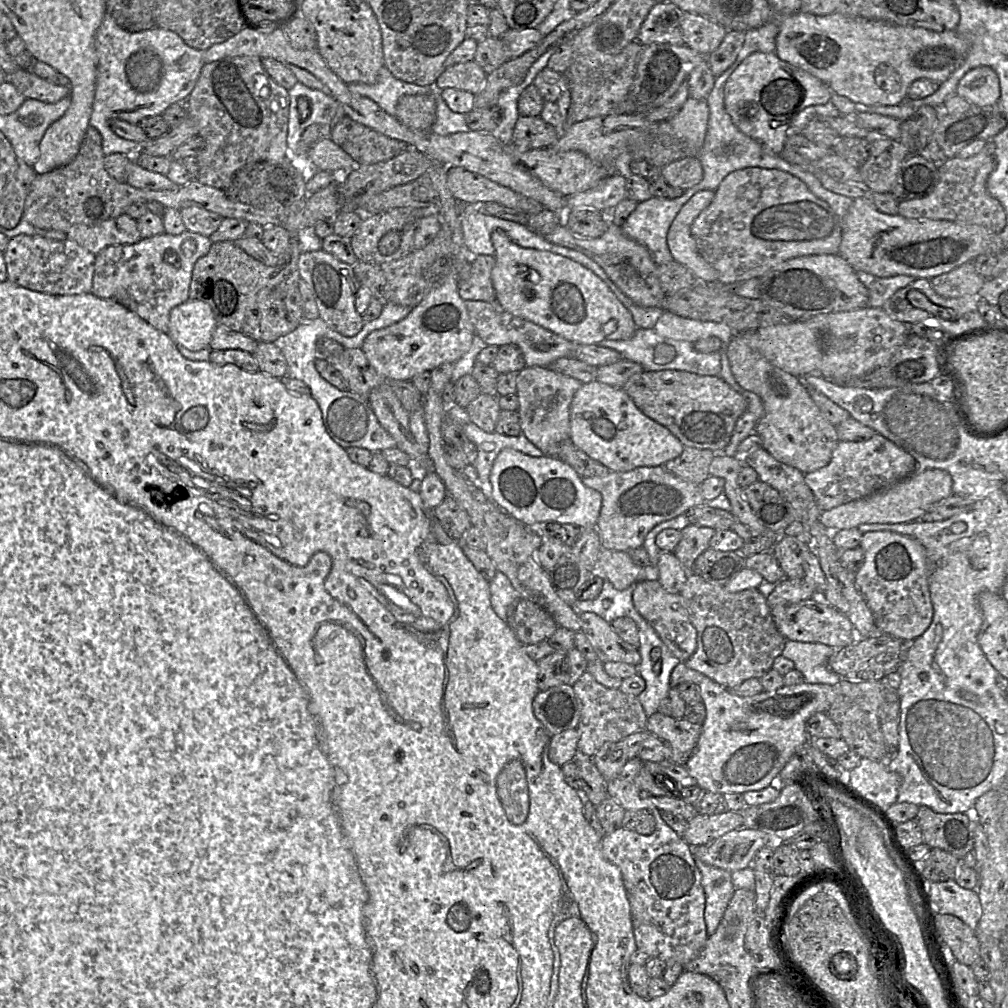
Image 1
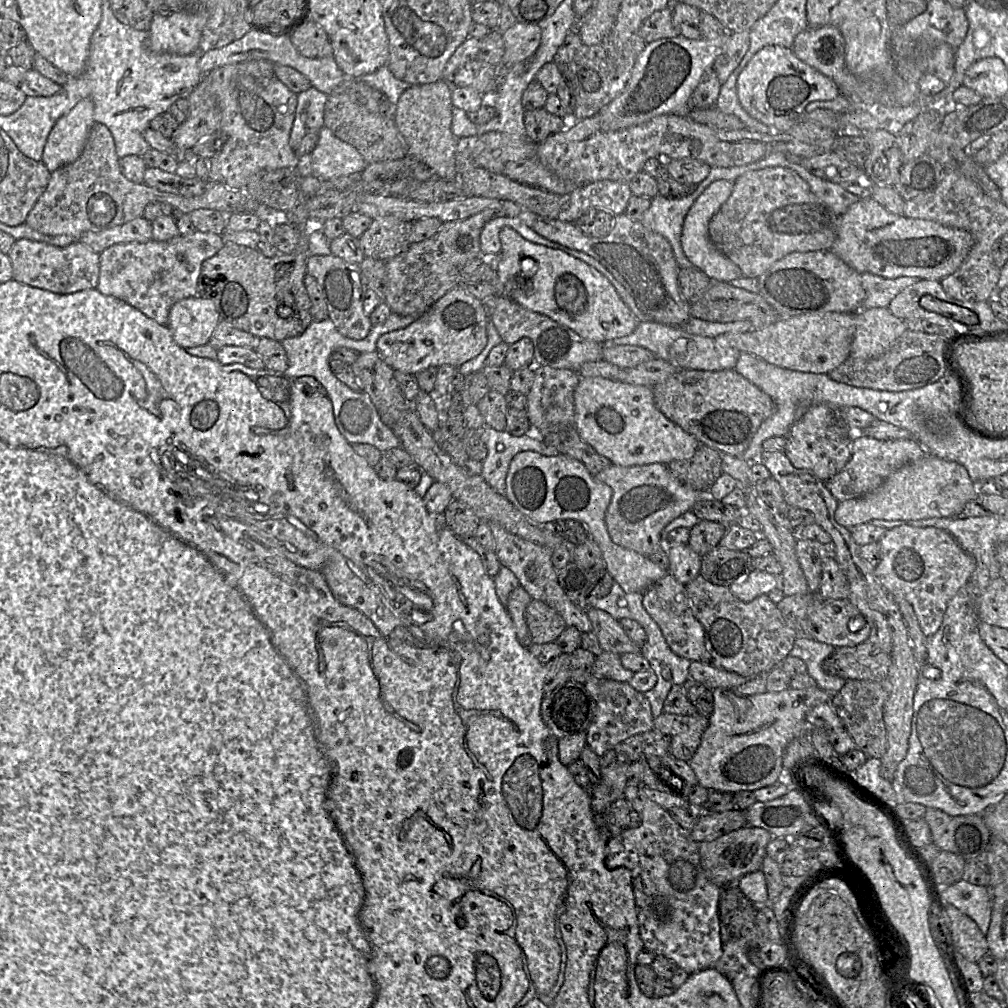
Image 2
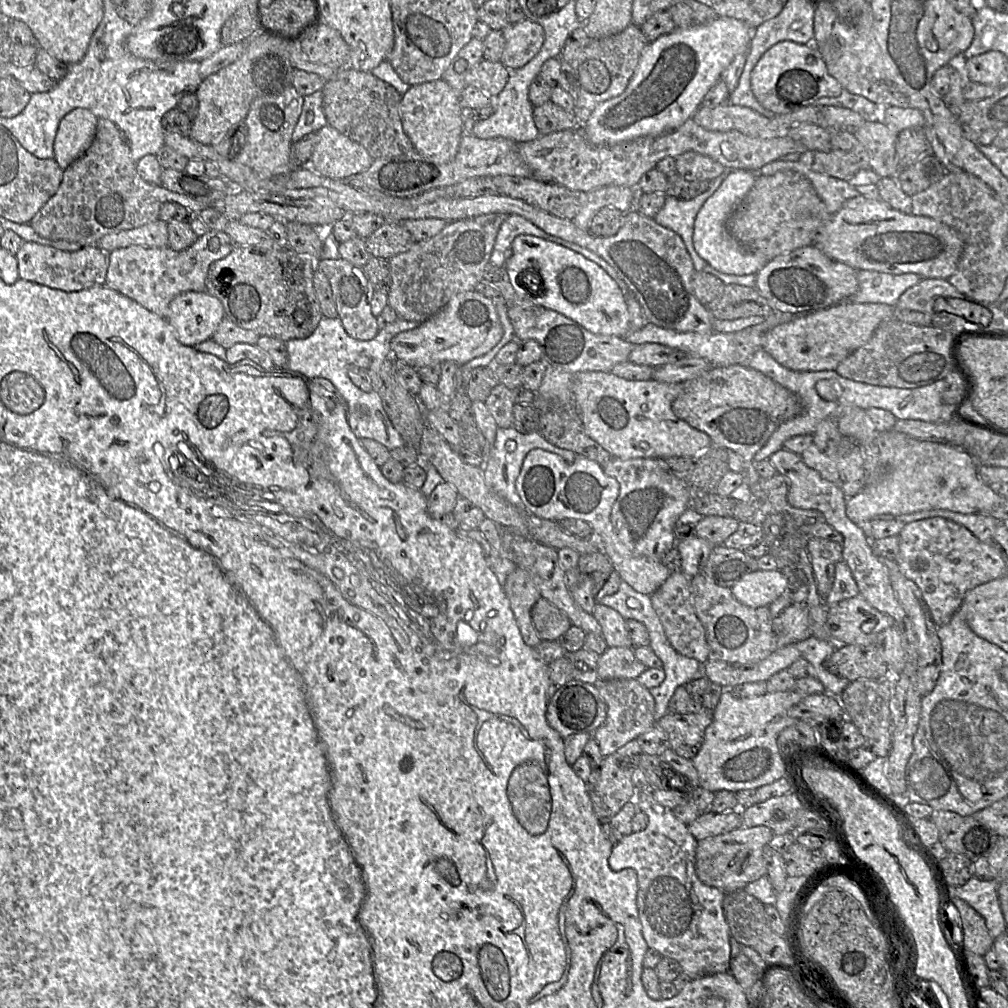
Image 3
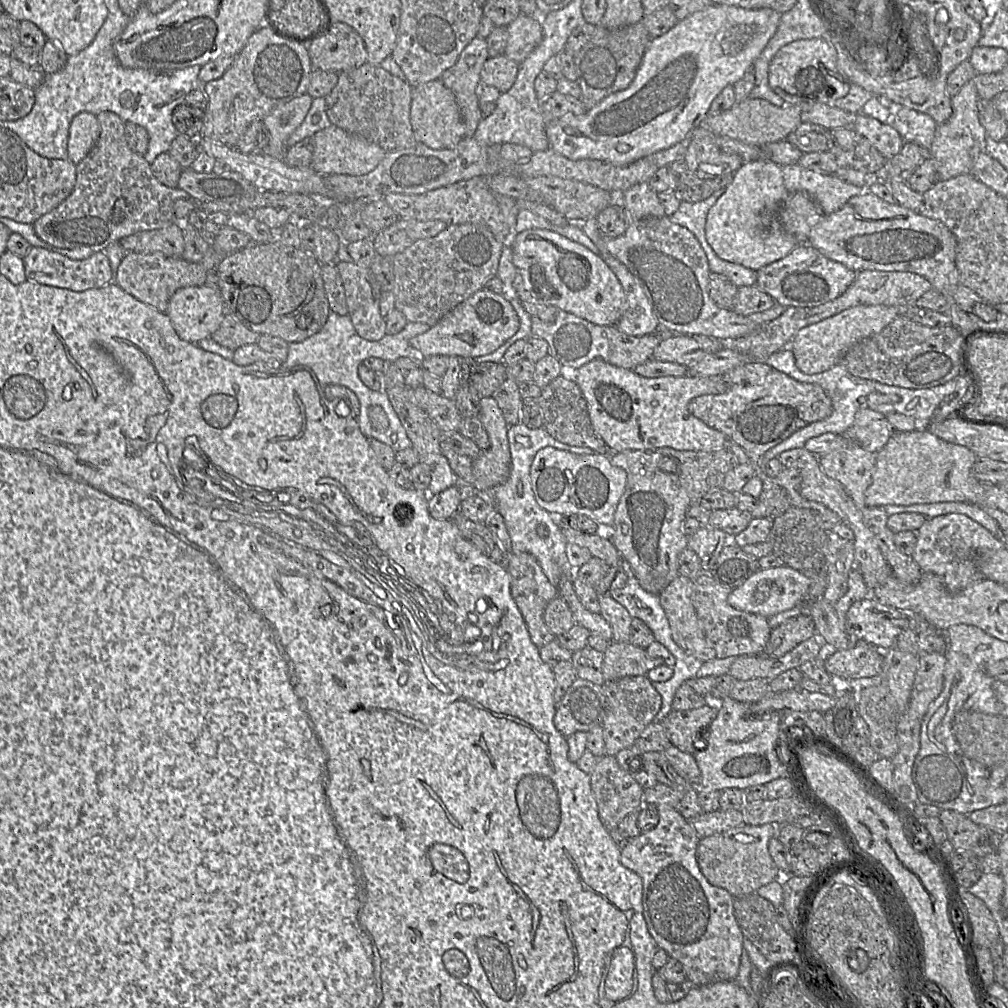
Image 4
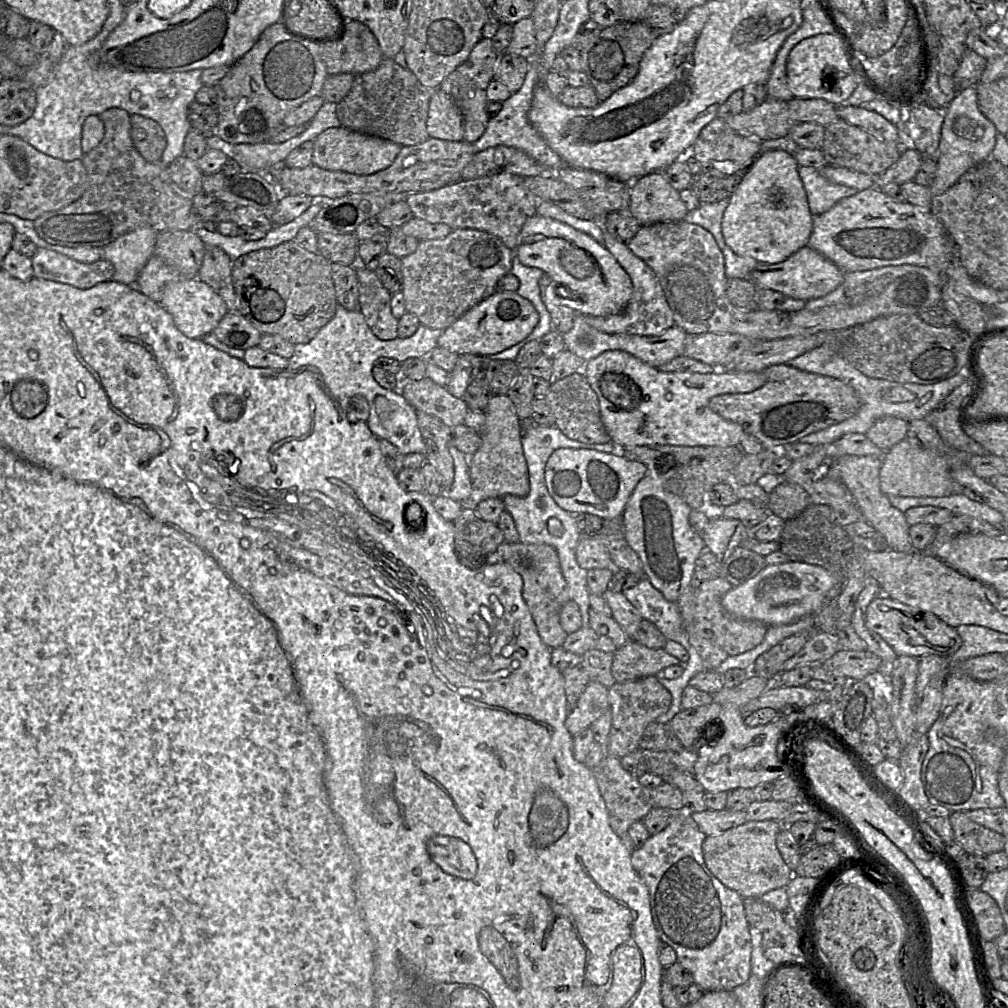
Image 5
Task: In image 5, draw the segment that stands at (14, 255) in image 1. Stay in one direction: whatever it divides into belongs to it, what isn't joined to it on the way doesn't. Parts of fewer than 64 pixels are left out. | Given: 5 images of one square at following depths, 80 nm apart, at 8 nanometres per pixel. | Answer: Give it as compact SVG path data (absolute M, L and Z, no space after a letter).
M38 247L31 261L33 278L64 283L79 289L89 289L107 282L114 275L113 264L104 258L93 263L82 263L45 248Z

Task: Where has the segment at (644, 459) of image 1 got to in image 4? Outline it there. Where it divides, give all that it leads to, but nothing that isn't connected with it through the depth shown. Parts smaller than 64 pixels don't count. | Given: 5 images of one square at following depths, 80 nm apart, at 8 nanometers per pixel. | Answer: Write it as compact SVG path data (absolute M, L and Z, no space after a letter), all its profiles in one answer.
M595 359L575 371L572 379L587 401L595 432L612 451L655 450L661 447L712 451L726 446L729 441L723 432L708 426L688 409L690 401L698 396L724 393L728 384L722 375L647 378L632 369Z

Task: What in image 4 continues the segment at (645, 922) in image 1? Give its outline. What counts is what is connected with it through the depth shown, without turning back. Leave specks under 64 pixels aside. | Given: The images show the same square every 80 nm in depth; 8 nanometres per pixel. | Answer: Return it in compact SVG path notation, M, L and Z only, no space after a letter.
M668 805L655 807L659 814L657 826L629 839L620 856L621 864L642 879L643 915L648 931L657 947L682 964L687 979L695 986L734 980L738 974L744 940L733 913L734 897L728 891L710 884L702 874L696 857L700 838L691 822Z

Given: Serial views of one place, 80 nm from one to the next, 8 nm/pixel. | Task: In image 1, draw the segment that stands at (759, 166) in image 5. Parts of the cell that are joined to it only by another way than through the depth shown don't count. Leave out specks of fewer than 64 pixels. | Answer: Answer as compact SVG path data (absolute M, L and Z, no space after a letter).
M703 190L692 196L673 220L667 234L673 260L688 268L700 283L718 282L718 272L699 254L691 226L714 196L715 190Z

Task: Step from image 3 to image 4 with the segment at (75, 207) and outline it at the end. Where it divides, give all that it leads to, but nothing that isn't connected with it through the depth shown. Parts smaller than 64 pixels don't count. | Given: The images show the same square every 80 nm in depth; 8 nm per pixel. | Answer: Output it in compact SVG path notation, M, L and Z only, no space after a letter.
M106 111L96 117L100 126L100 135L92 150L76 165L76 182L73 191L59 206L42 215L32 224L40 239L60 248L88 248L94 252L103 251L110 244L129 235L179 223L174 214L174 203L179 199L192 199L186 191L162 184L154 176L151 163L130 149L125 139L126 123L117 114Z

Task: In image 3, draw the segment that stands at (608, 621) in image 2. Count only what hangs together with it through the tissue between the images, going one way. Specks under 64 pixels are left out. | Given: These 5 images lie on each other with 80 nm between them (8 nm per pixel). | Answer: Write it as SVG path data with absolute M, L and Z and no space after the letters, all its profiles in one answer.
M596 603L592 615L601 626L601 635L608 647L632 647L632 641L619 612L608 606Z

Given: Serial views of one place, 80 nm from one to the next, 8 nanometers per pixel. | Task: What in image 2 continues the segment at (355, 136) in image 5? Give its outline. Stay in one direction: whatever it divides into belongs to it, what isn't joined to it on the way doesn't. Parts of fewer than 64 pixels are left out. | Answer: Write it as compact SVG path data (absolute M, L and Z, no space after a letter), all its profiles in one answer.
M324 126L319 130L319 140L311 153L310 163L313 175L321 179L359 175L368 165L354 146L340 140L329 128Z

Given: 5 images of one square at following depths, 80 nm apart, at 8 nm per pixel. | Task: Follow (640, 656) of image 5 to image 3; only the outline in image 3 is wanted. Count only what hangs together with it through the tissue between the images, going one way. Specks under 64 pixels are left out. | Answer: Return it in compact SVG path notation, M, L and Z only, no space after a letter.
M608 647L598 659L599 679L637 679L647 668L634 655L633 647Z

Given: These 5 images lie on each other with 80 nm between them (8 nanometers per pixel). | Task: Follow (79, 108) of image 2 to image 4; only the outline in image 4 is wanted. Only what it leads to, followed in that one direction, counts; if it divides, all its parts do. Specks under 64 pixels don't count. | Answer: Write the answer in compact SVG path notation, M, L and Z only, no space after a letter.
M88 112L77 114L69 127L68 160L77 165L92 150L100 135L97 117Z

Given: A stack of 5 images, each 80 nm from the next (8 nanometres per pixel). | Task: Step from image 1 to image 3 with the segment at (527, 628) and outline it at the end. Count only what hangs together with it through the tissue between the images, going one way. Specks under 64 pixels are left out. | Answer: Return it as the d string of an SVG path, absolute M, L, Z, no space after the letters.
M542 597L532 607L531 619L541 641L556 641L572 626L561 610Z

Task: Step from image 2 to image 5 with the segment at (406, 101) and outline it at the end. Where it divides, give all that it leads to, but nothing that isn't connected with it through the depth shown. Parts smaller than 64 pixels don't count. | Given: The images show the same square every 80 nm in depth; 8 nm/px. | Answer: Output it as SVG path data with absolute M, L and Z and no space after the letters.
M440 88L431 89L426 122L429 138L463 140L463 118L454 100Z

